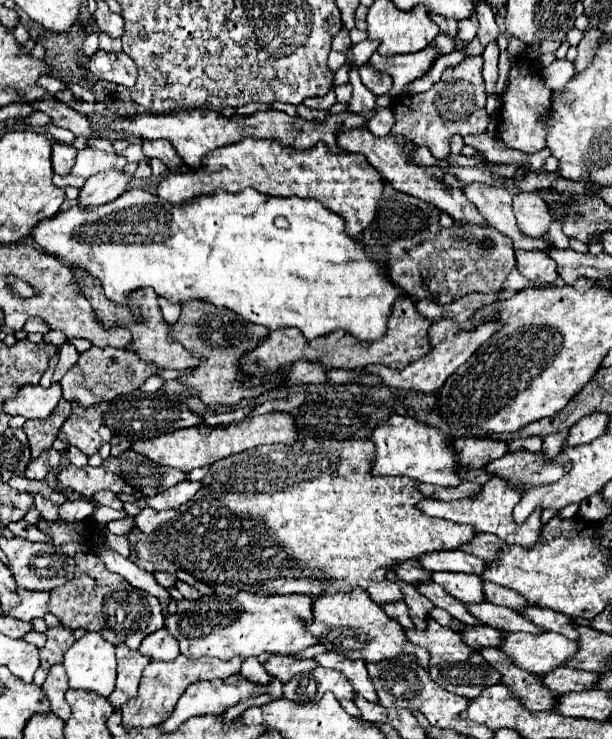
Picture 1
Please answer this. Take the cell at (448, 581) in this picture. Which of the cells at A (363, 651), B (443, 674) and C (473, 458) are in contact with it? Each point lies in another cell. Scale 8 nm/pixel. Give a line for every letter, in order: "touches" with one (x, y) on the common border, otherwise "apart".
A: apart
B: apart
C: apart

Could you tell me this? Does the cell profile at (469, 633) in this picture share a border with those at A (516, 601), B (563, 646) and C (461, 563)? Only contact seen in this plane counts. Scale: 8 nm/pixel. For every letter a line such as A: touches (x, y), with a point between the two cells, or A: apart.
A: apart
B: touches (500, 640)
C: apart

